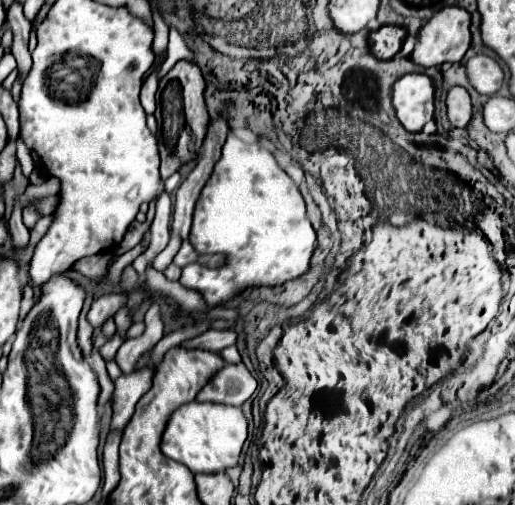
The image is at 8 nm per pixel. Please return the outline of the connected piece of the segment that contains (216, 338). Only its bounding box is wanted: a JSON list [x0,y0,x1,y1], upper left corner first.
[183,329,237,353]

